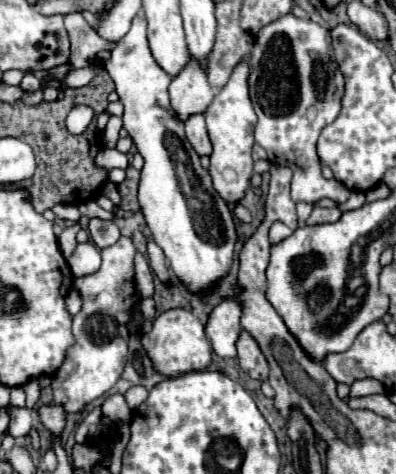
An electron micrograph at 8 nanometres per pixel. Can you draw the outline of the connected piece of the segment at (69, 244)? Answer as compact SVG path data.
M74 224L71 227L63 229L58 237L60 250L65 258L71 256L77 246L76 234L81 229L80 224Z

